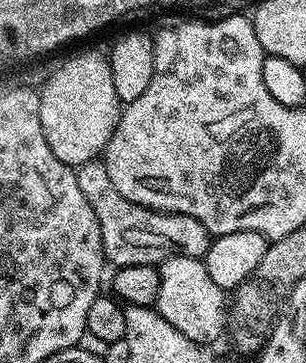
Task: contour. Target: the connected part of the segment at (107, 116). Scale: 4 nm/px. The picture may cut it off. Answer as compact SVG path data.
M97 51L73 55L46 77L39 90L39 117L43 121L43 137L47 137L51 153L74 169L98 158L111 141L115 125L119 125L123 106L119 93L115 93L108 58Z

